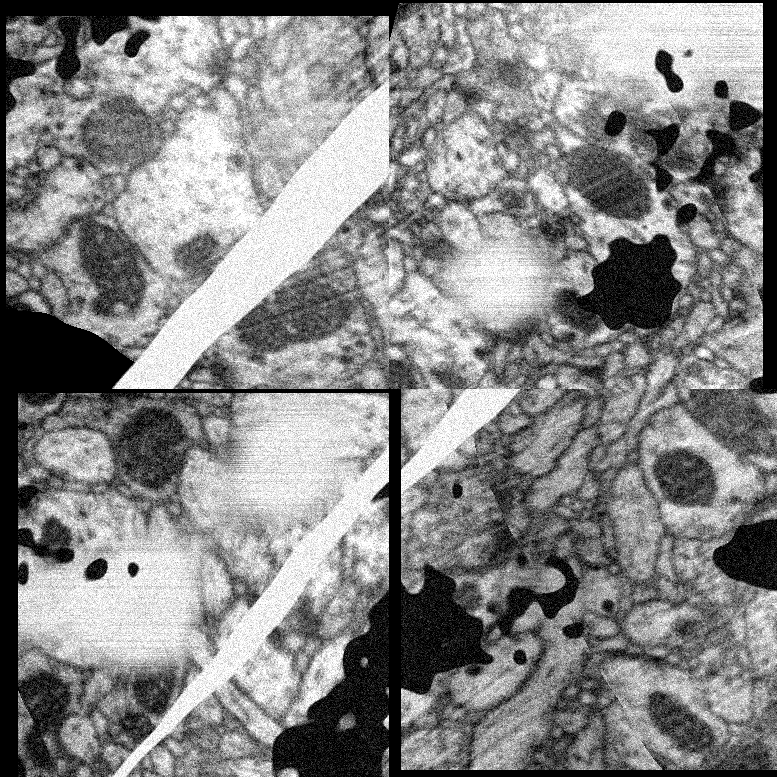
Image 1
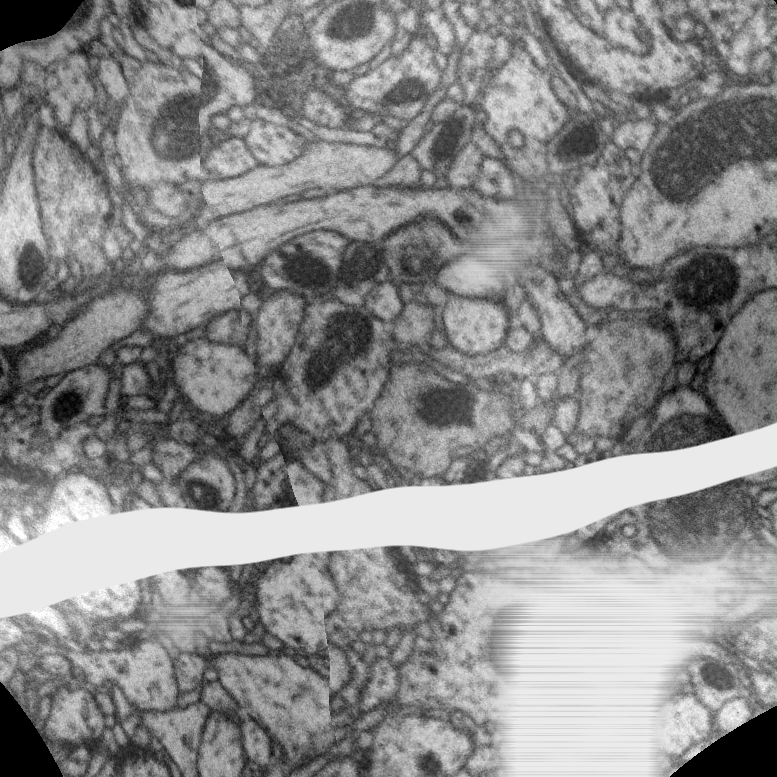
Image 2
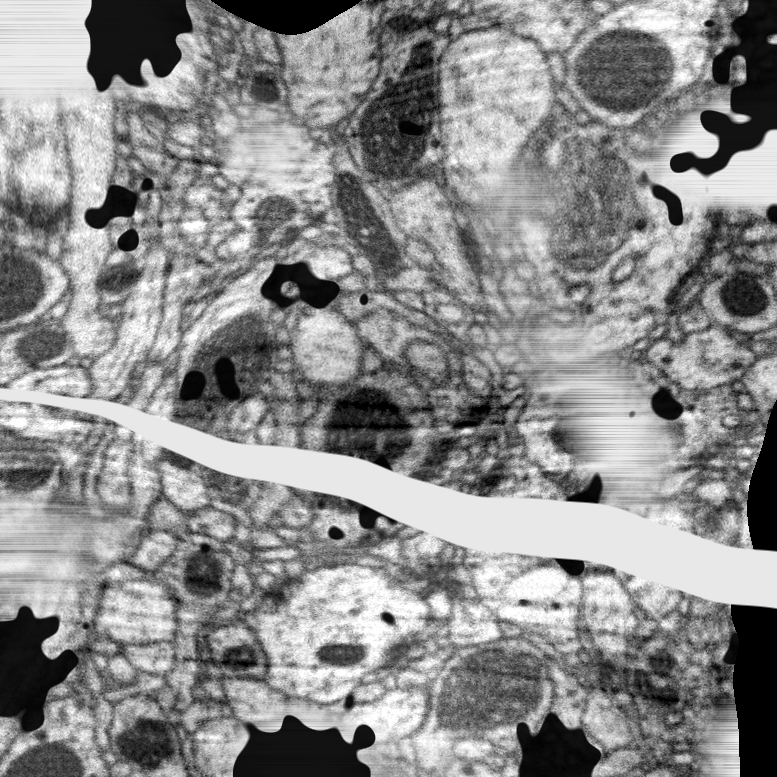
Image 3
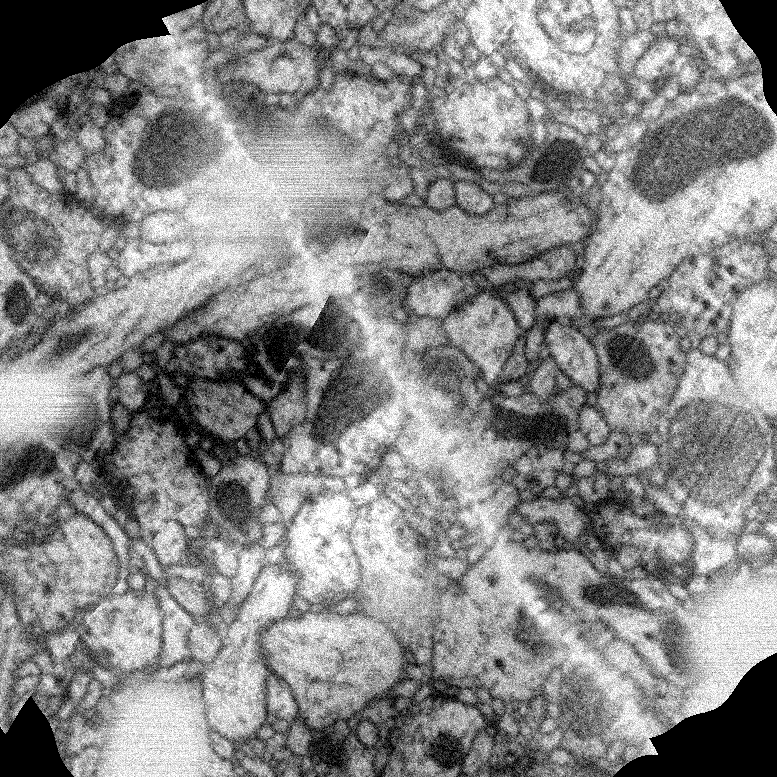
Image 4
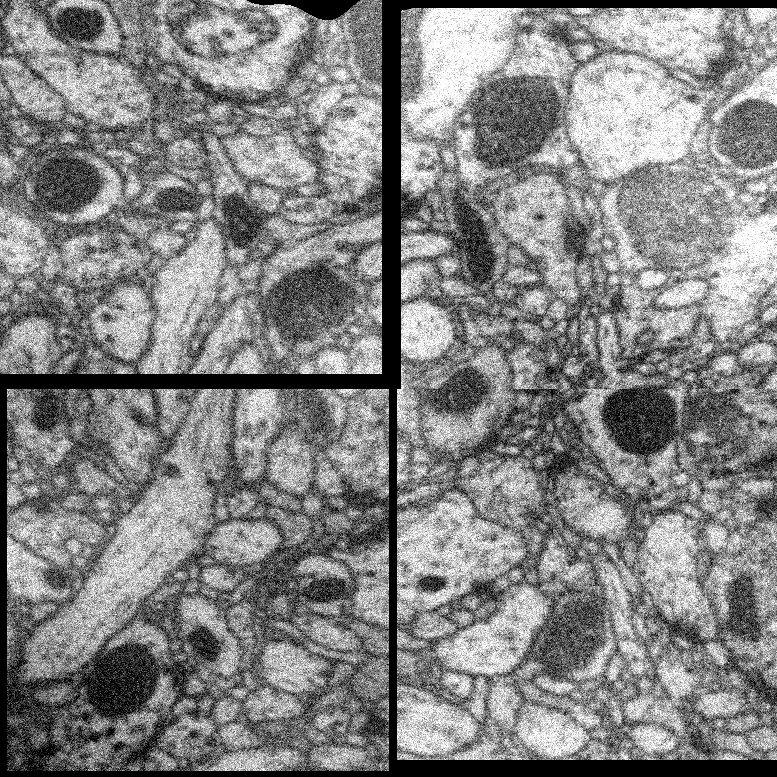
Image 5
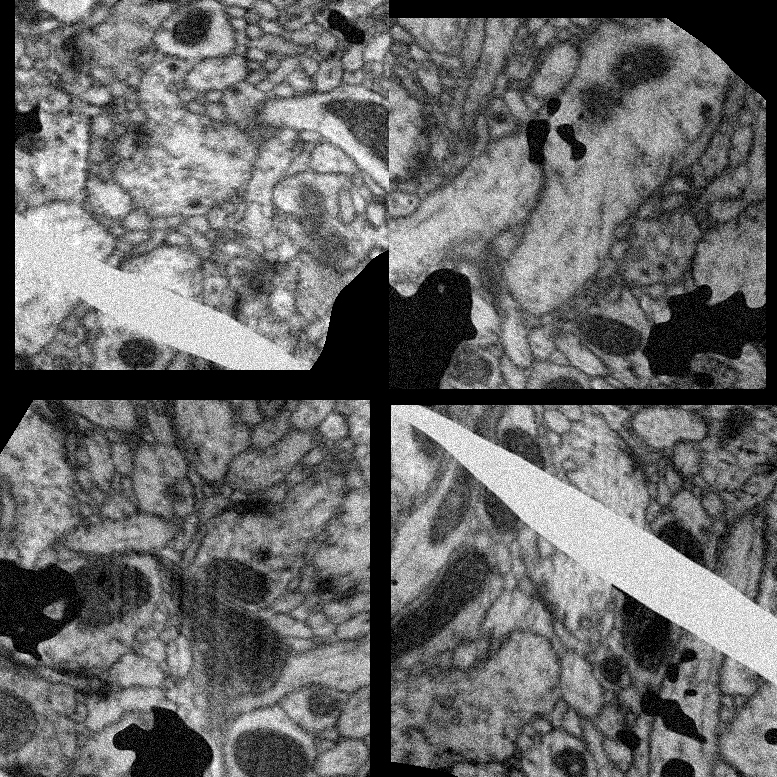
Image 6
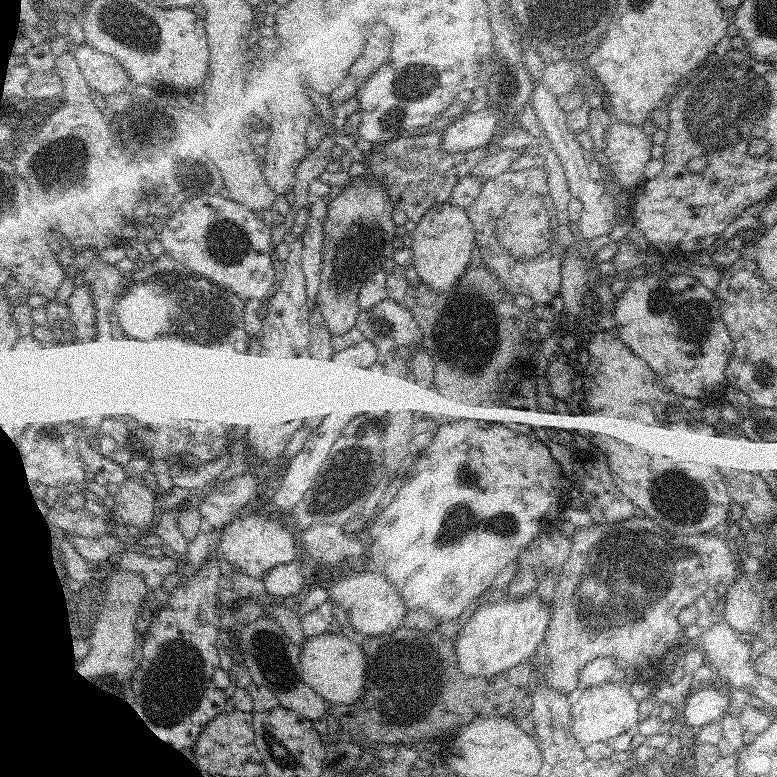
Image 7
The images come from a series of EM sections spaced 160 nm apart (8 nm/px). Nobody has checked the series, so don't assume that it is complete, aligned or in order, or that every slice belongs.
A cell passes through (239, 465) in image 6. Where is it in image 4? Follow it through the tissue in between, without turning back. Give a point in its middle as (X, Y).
(428, 31)

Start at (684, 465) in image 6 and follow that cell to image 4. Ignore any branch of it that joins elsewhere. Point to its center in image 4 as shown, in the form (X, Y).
(288, 409)

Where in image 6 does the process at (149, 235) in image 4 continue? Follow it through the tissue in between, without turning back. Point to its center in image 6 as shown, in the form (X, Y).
(134, 670)

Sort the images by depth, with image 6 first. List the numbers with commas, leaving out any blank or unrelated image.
6, 4, 2, 5, 3, 7, 1

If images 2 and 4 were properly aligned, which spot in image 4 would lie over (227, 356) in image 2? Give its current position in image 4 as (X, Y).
(219, 389)

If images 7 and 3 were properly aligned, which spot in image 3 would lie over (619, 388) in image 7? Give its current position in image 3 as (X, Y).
(516, 481)

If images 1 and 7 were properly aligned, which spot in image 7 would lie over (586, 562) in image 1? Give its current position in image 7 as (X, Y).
(278, 144)

